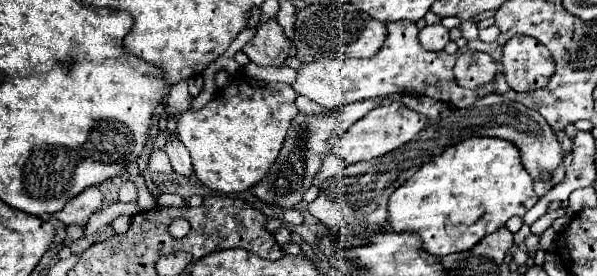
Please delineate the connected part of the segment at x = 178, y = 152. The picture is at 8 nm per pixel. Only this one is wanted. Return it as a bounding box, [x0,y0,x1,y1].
[164,136,192,176]

